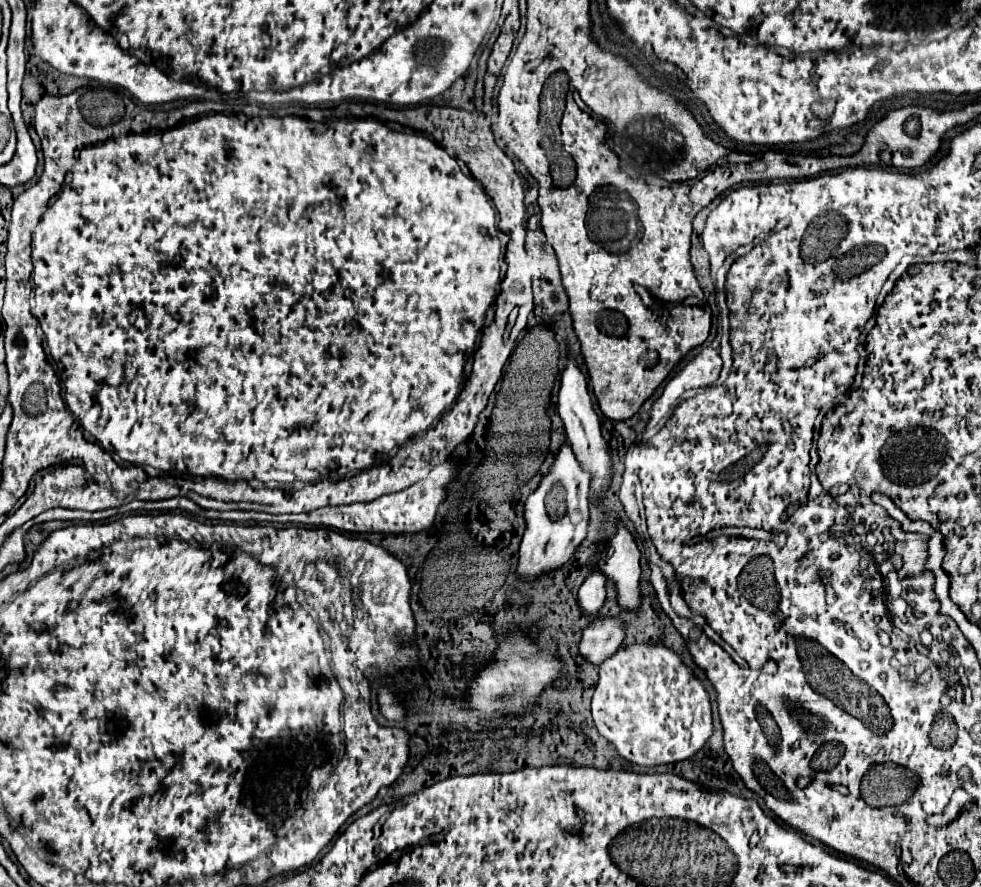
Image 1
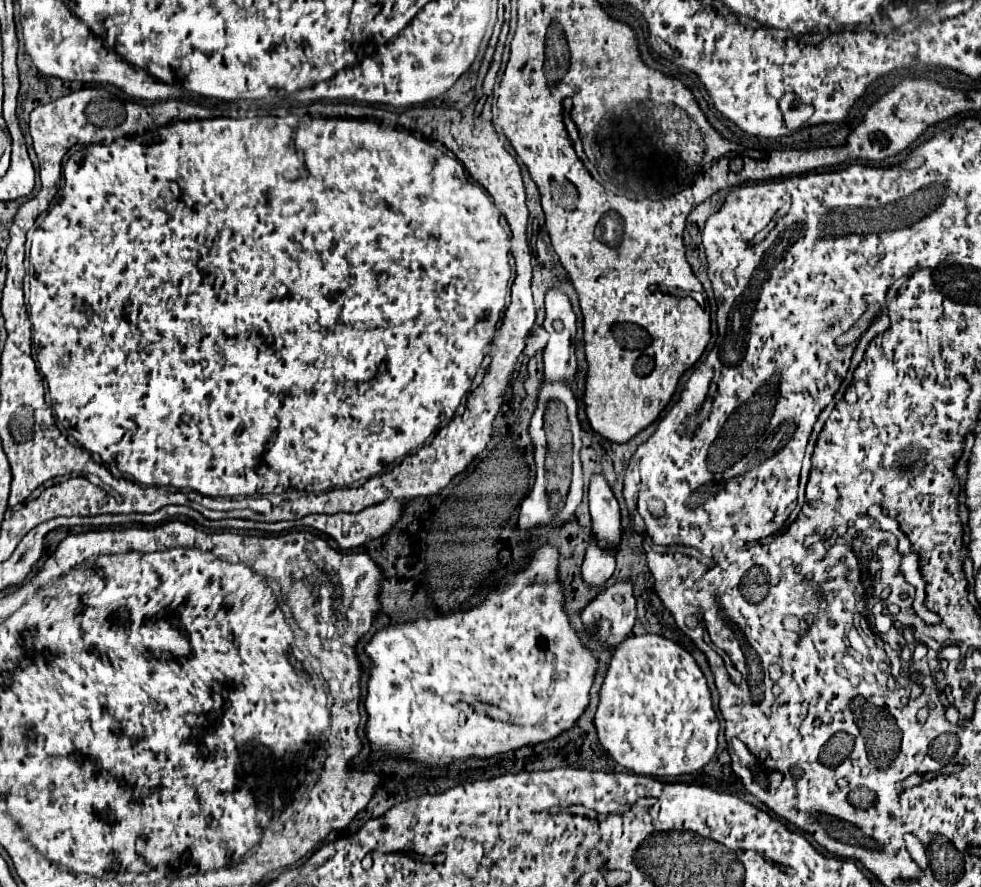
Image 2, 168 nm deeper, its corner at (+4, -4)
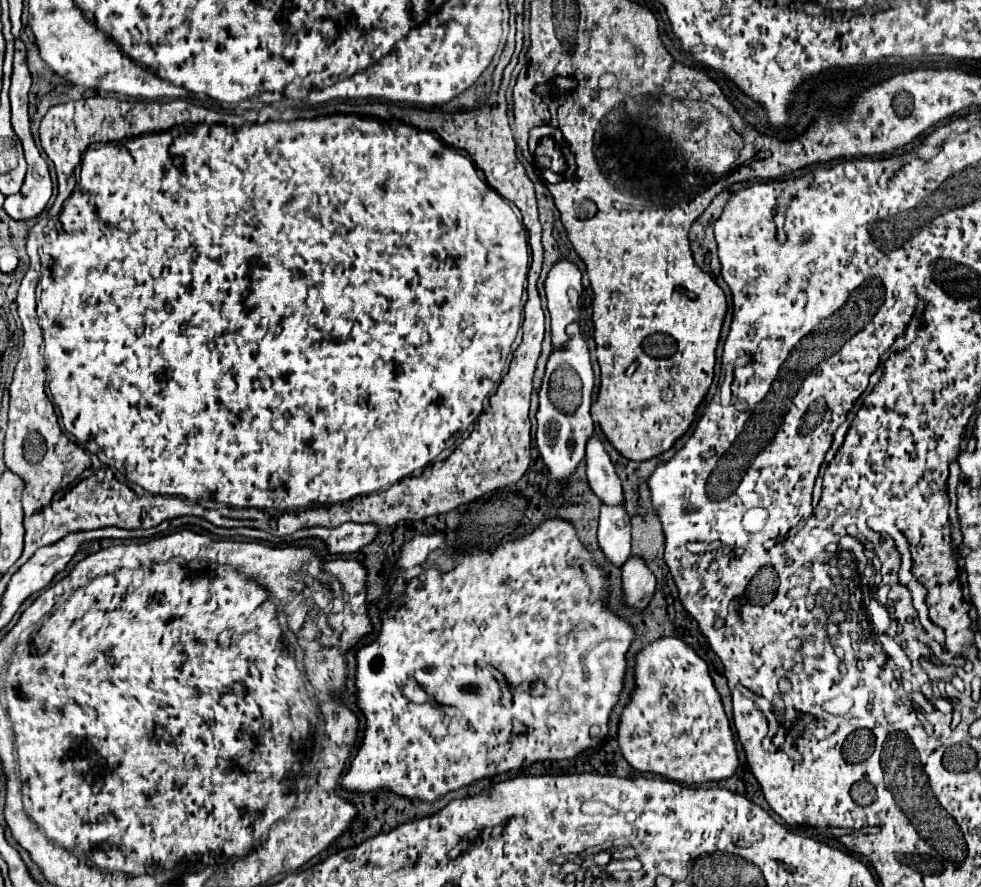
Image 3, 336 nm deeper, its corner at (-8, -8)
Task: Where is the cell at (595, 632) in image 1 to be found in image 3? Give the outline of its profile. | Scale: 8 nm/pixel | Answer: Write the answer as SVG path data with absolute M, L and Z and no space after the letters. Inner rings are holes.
M632 555L622 565L622 587L626 595L626 605L638 611L648 607L648 601L654 595L656 579L654 579L654 573L646 567L644 559Z

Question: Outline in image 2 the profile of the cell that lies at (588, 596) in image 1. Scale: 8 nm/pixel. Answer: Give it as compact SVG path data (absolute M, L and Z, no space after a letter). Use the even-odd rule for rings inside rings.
M592 539L592 543L586 549L584 563L582 563L582 579L584 579L586 587L600 589L612 577L614 567L616 567L614 553L598 549L596 541Z

